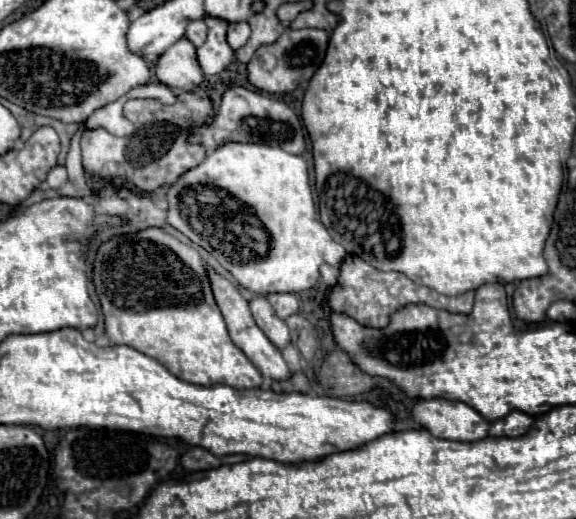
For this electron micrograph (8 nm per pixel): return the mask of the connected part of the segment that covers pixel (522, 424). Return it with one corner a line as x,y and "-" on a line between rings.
510,412
508,416
490,424
490,436
494,436
494,438
498,438
498,436
516,438
516,436
526,434
526,430
530,428
532,422
534,422
534,418
524,414
524,412

